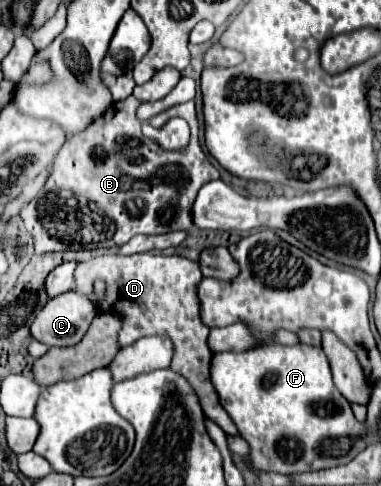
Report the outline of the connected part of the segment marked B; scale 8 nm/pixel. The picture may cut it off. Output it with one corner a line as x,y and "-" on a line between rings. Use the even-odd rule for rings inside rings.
134,96
114,102
102,118
94,120
84,132
76,134
60,148
44,192
38,192
38,196
20,212
38,254
114,248
126,244
136,234
188,232
194,228
192,206
196,194
206,182
218,178
218,170
200,148
196,104
194,100
176,104
150,120
152,126
162,128
170,118
184,118
190,126
190,146
186,148
186,154
162,150
152,138
146,138
136,120
138,106
140,102
-
60,190
72,192
72,204
58,204

